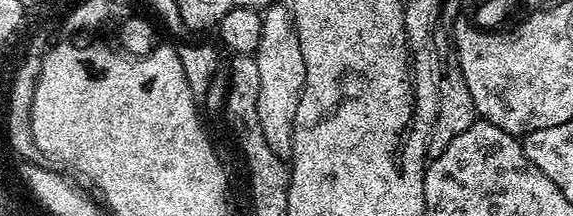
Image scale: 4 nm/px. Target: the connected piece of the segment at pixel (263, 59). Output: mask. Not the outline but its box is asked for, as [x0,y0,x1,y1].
[255,20,308,159]

